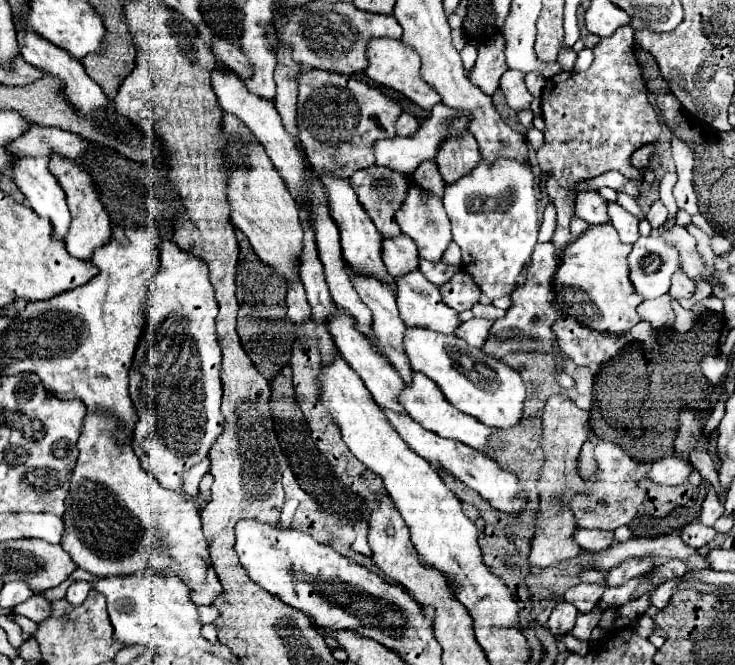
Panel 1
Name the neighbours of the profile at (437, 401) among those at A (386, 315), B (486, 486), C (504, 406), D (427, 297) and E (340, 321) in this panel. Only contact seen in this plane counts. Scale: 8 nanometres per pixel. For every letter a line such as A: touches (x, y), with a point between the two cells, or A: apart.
A: touches (411, 377)
B: touches (441, 435)
C: touches (450, 401)
D: apart
E: touches (398, 398)

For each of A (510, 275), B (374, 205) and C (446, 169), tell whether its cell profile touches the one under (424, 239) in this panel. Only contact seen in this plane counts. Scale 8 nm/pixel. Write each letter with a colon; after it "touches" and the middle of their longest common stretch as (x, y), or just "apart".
A: touches (447, 218)
B: touches (400, 204)
C: apart

